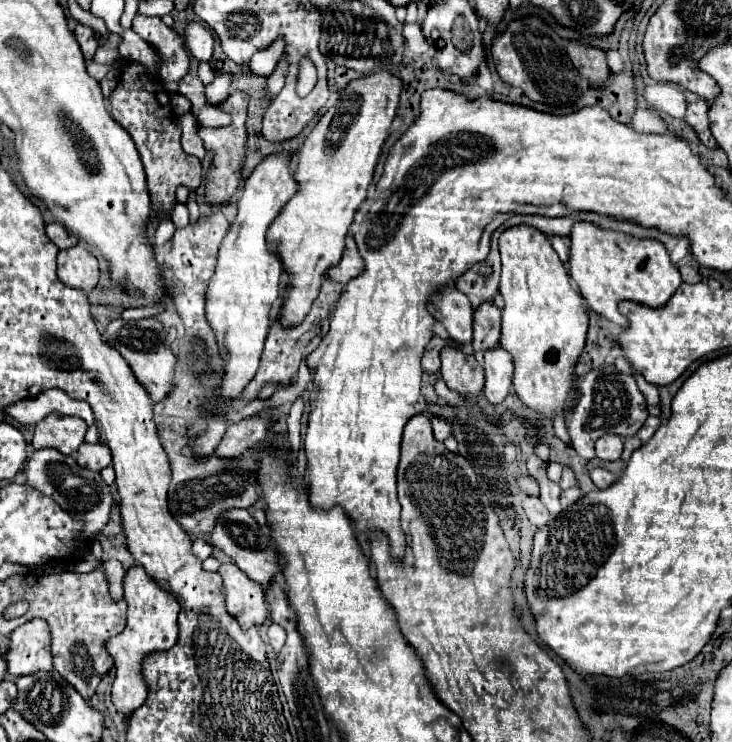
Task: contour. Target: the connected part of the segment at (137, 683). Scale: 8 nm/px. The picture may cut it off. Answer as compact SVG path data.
M132 566L124 576L124 600L128 602L128 622L126 628L106 642L108 654L114 658L116 680L112 684L112 704L124 716L130 716L144 700L146 700L146 684L142 680L140 664L142 658L150 652L170 650L178 638L178 600L174 596L162 592L152 578L146 576L142 566Z

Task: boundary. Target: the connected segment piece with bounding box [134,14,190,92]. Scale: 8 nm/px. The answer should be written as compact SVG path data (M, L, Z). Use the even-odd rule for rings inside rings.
M136 14L134 16L134 32L140 34L150 46L156 48L160 56L160 76L164 82L164 88L168 92L176 92L178 80L188 72L190 60L186 46L182 44L182 38L168 28L160 18Z

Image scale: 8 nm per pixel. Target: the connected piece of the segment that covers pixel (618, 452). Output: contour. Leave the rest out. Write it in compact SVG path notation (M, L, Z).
M606 434L596 440L596 456L600 460L618 460L622 456L624 442L618 434Z

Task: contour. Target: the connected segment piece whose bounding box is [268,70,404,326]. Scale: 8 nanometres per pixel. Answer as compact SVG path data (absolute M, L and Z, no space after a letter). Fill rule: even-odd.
M378 70L372 76L352 80L342 90L338 102L326 114L320 116L314 130L304 140L304 146L300 148L300 154L298 154L296 172L294 172L294 178L300 182L300 192L286 204L286 208L282 208L282 212L278 214L278 218L274 220L268 232L268 242L280 254L282 264L290 274L288 284L292 284L292 290L288 292L280 310L282 326L296 326L304 320L314 298L318 296L322 276L326 274L330 266L338 264L338 258L342 258L346 232L352 224L358 204L366 200L368 186L372 182L382 144L386 142L388 130L396 118L402 86L404 86L402 80L390 74L388 70Z

